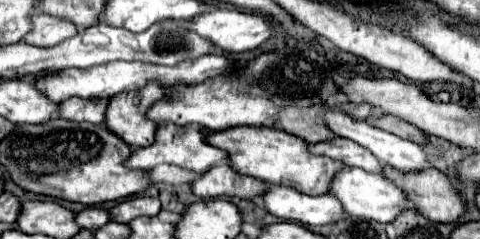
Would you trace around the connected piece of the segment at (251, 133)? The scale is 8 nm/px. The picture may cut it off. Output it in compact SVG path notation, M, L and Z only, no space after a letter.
M230 127L226 131L210 133L206 141L230 157L230 167L242 175L250 175L262 179L270 185L292 187L306 195L322 195L334 173L342 167L342 163L334 163L324 155L316 157L306 151L306 141L298 139L286 131L274 127Z

